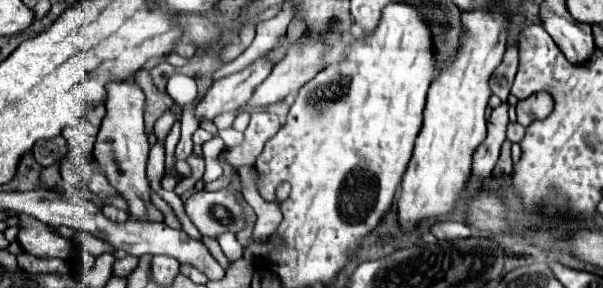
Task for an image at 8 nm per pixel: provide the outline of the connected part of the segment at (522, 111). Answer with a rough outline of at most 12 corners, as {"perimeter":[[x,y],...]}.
{"perimeter":[[536,92],[516,106],[518,122],[528,126],[552,112],[552,96]]}

